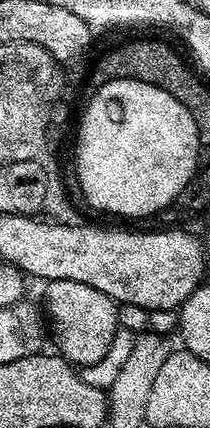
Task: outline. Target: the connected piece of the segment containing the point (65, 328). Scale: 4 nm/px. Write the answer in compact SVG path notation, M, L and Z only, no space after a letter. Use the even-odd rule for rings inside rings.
M55 280L46 285L44 313L47 315L47 326L51 331L51 342L59 351L61 357L73 363L74 367L82 368L93 365L107 355L107 350L111 346L112 338L119 327L119 306L113 299L103 292L91 288L87 284L79 284L79 280Z

